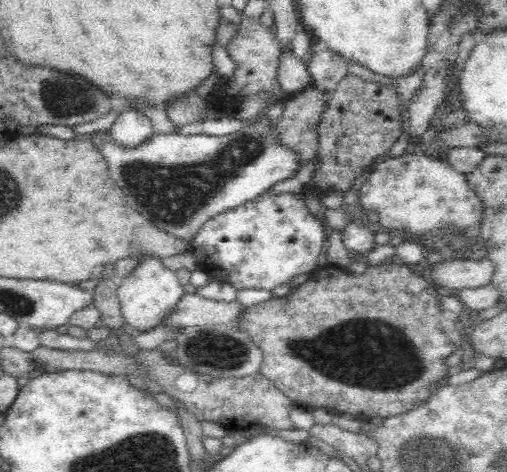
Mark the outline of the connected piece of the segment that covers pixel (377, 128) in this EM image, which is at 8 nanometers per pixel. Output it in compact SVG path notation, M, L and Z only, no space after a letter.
M351 73L339 81L329 98L329 107L323 113L319 126L320 144L317 155L320 155L322 161L317 175L309 186L322 191L323 194L332 189L349 191L355 181L369 171L369 167L379 163L379 157L385 156L397 143L397 138L403 135L403 115L407 115L409 105L409 99L402 99L399 86L395 83L365 81Z

